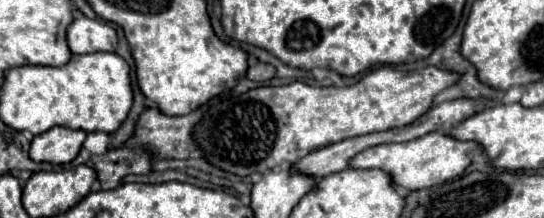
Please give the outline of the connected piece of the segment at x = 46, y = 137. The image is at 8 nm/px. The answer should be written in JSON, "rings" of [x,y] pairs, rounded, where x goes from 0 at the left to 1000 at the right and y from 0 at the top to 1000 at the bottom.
{"rings":[[[101,578],[57,642],[53,716],[64,743],[123,752],[145,706],[149,670],[153,670],[153,596]]]}

